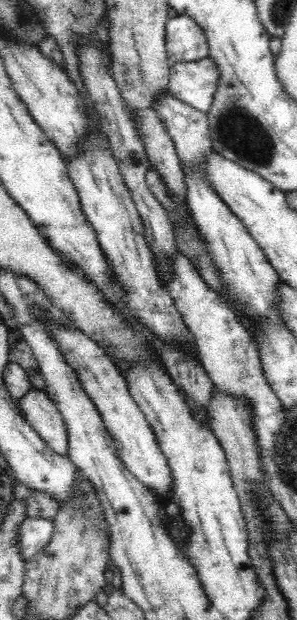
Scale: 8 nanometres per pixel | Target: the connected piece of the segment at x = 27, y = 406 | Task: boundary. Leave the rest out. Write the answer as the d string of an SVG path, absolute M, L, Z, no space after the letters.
M30 389L17 401L18 408L49 449L69 457L67 430L61 413L44 389Z

